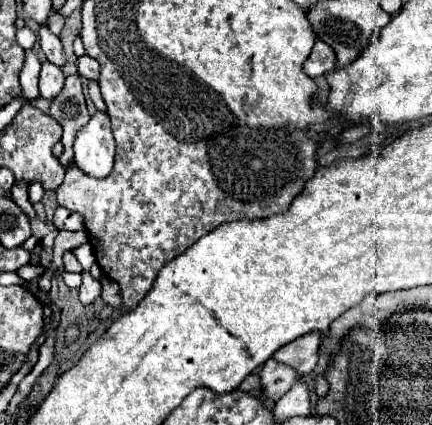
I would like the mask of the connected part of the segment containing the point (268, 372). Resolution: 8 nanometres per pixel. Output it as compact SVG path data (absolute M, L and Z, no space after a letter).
M274 359L266 361L266 365L260 373L262 389L268 399L280 399L298 381L298 377L300 375L292 367L278 365L278 363L274 363Z

